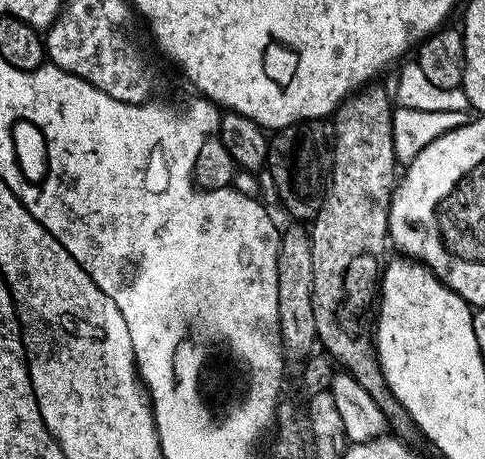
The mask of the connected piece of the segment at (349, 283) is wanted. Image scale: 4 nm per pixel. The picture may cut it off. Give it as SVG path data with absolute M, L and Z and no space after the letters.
M368 85L356 91L354 95L348 97L348 99L341 104L339 110L336 111L333 116L333 126L335 128L335 160L333 161L333 169L331 170L331 184L327 190L327 196L323 202L323 207L320 209L318 215L315 216L309 227L313 257L312 301L314 324L316 325L316 337L318 342L321 344L321 347L323 343L322 350L326 352L326 354L329 355L331 359L333 359L334 362L338 364L344 372L346 372L346 374L353 376L357 381L357 385L361 385L361 389L365 389L365 393L369 393L369 397L373 397L373 401L377 401L377 405L381 409L381 413L385 413L388 428L390 428L390 430L394 432L399 439L407 441L410 440L409 437L411 434L416 434L416 425L411 419L411 414L400 405L399 400L393 397L393 393L387 387L383 371L379 367L379 358L375 356L375 340L371 336L373 331L373 304L376 302L377 292L380 285L381 264L384 262L383 254L385 254L386 251L389 251L387 226L389 225L389 213L391 212L391 196L395 194L397 186L397 171L395 175L397 160L395 157L395 150L393 149L393 117L391 116L393 110L393 99L389 94L388 88L386 91L383 87L375 86L376 85Z

